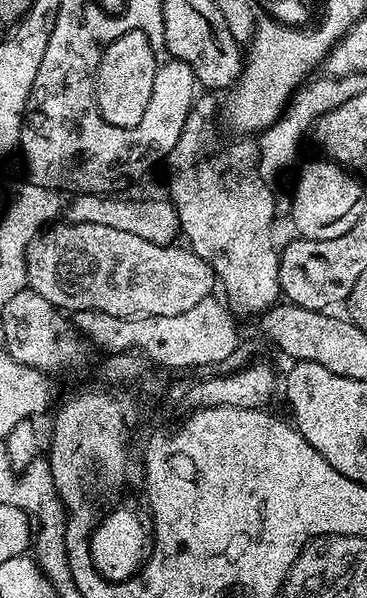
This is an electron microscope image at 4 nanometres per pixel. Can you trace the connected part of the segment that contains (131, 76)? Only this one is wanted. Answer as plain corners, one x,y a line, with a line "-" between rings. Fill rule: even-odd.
132,24
132,28
124,28
124,32
116,32
112,43
104,48
95,74
95,100
99,112
106,122
123,128
138,125
146,110
150,98
156,88
158,54
150,46
152,36
140,28
140,24

